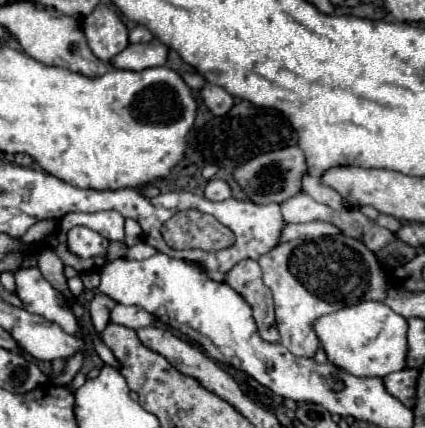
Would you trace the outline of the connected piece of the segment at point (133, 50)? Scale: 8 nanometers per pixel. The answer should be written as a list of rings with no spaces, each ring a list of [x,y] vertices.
[[[150,40],[148,44],[130,44],[122,54],[114,56],[110,64],[120,70],[146,70],[152,66],[164,66],[168,56],[168,48],[158,40]]]

